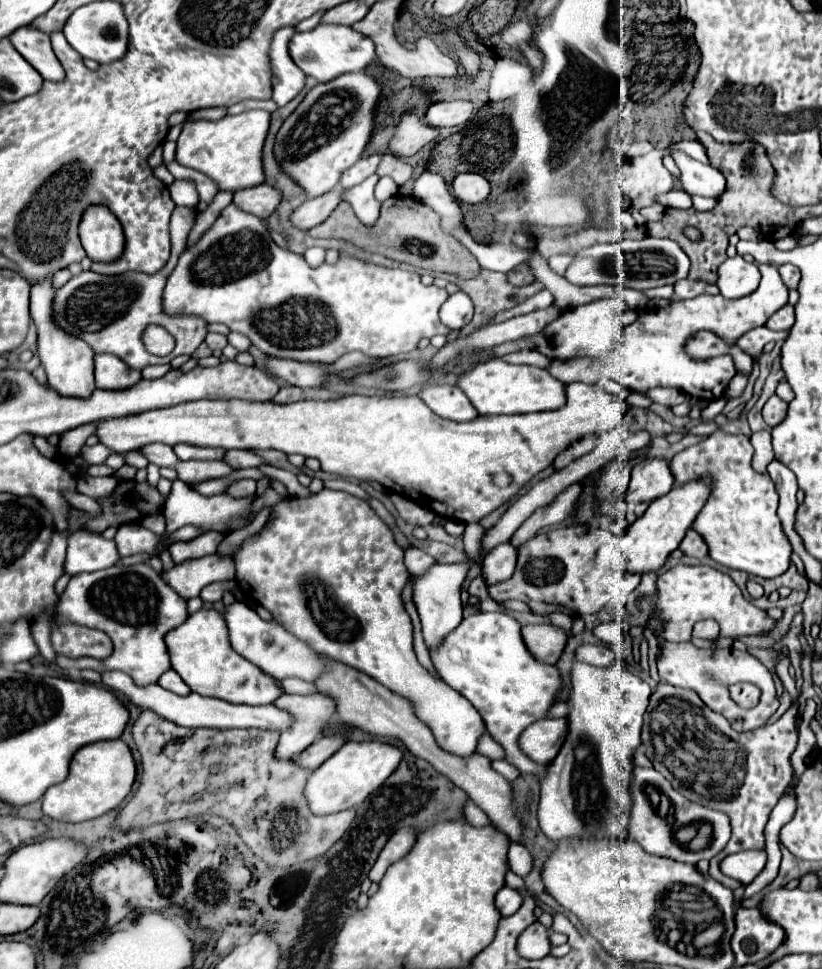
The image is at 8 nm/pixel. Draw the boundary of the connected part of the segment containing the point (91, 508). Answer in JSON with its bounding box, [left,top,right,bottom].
[66,494,100,514]

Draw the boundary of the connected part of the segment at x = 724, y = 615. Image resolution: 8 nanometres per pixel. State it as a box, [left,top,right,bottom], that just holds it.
[654,564,774,642]

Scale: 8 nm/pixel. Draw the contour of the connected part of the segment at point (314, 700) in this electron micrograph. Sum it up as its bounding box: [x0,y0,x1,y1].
[274,694,336,760]

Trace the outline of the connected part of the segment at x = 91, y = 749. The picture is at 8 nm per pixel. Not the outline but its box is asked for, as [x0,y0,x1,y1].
[42,740,136,822]

